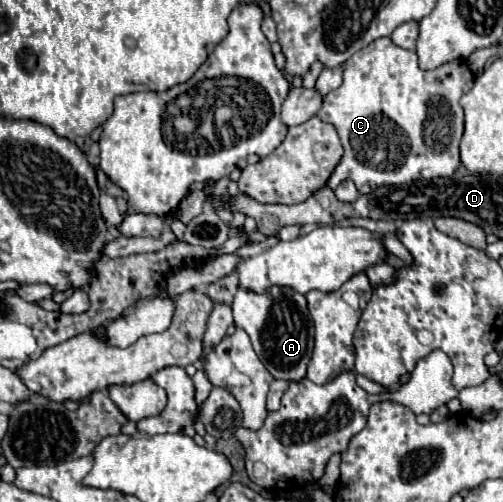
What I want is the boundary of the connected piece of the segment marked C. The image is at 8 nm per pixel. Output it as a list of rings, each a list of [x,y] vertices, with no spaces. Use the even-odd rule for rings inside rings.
[[[388,37],[374,41],[360,49],[344,63],[342,85],[328,93],[322,101],[318,117],[324,123],[332,123],[342,139],[344,157],[328,179],[328,187],[336,189],[342,181],[352,179],[360,193],[372,193],[378,187],[398,187],[418,179],[452,177],[460,167],[458,143],[464,129],[464,113],[458,105],[460,97],[474,85],[474,73],[464,61],[450,61],[432,71],[422,71],[416,63],[416,53],[396,47]]]

